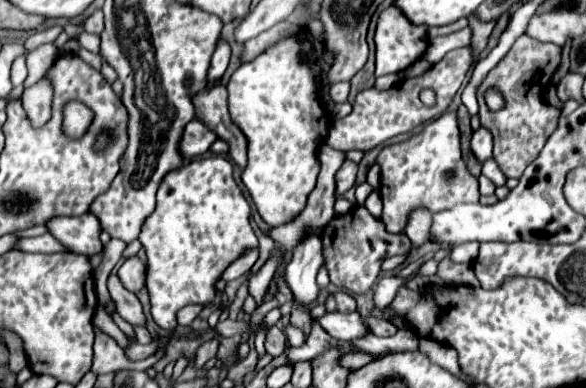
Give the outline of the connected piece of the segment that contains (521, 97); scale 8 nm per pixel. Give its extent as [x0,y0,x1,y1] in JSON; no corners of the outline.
[478,35,560,179]

